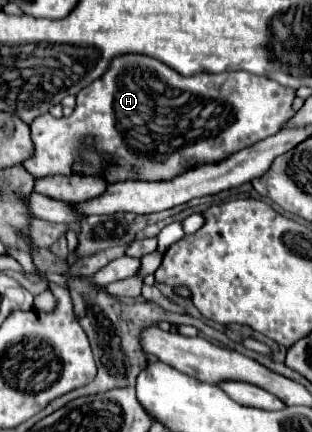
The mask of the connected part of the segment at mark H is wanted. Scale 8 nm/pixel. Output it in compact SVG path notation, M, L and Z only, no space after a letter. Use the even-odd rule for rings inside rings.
M135 53L117 55L97 81L89 83L77 93L77 105L71 117L55 119L53 115L45 113L31 121L29 127L35 143L35 157L23 161L23 167L35 179L47 175L71 175L71 161L75 159L79 139L93 135L95 149L101 149L101 153L111 153L117 159L117 165L109 169L109 183L129 179L127 171L131 171L131 167L143 169L143 179L171 179L181 175L187 165L195 165L195 161L215 161L215 157L223 157L223 153L235 153L275 135L295 115L293 99L295 89L247 71L197 73L183 77L159 59Z

